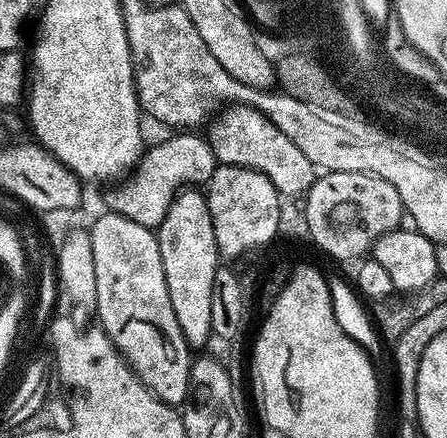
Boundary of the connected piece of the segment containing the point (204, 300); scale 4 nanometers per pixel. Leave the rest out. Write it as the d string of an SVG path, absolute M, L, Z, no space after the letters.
M195 189L184 190L157 227L161 263L165 267L165 287L169 287L169 303L177 314L177 323L192 350L212 340L213 279L221 267L221 254L213 231L206 196Z

